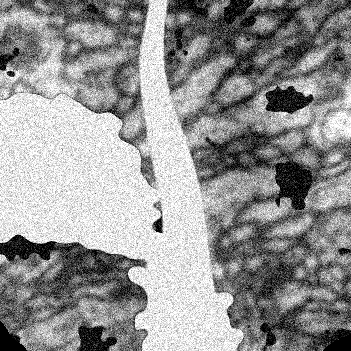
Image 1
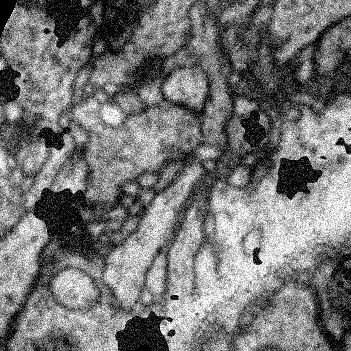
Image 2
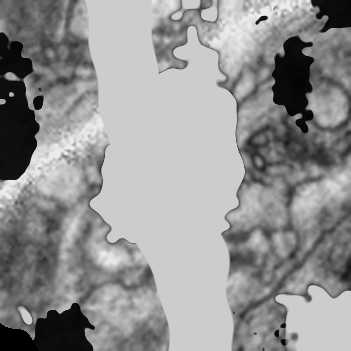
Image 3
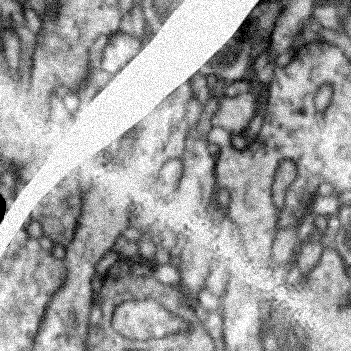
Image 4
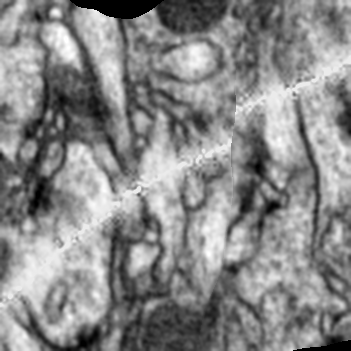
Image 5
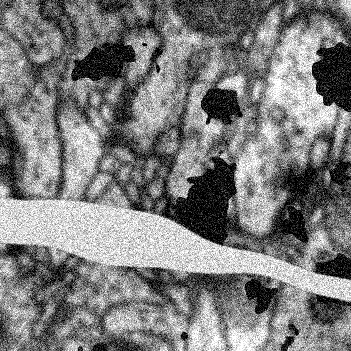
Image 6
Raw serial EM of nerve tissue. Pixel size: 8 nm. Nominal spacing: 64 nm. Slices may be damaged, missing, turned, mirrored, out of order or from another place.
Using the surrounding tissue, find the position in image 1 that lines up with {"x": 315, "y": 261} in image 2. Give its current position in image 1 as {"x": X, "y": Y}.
{"x": 71, "y": 12}

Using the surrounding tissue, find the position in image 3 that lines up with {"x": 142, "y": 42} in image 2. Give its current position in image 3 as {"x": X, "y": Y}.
{"x": 138, "y": 306}

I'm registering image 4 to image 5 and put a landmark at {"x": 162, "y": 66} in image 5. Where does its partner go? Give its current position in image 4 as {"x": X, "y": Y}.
{"x": 178, "y": 322}

